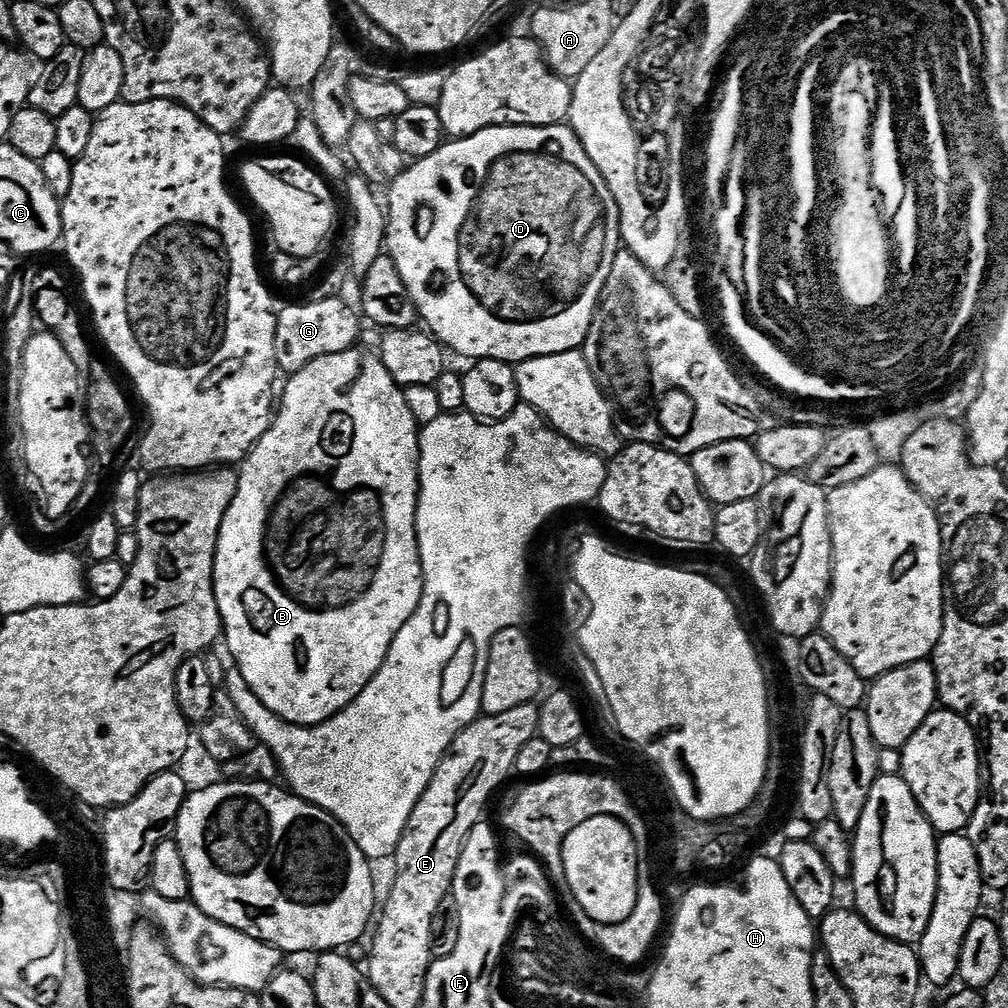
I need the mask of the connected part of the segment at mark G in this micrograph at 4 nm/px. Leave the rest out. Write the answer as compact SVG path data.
M309 299L308 304L288 304L276 313L276 333L274 334L274 354L276 366L281 373L291 374L302 370L310 362L326 354L338 354L353 347L360 336L360 320L357 309L344 301Z

